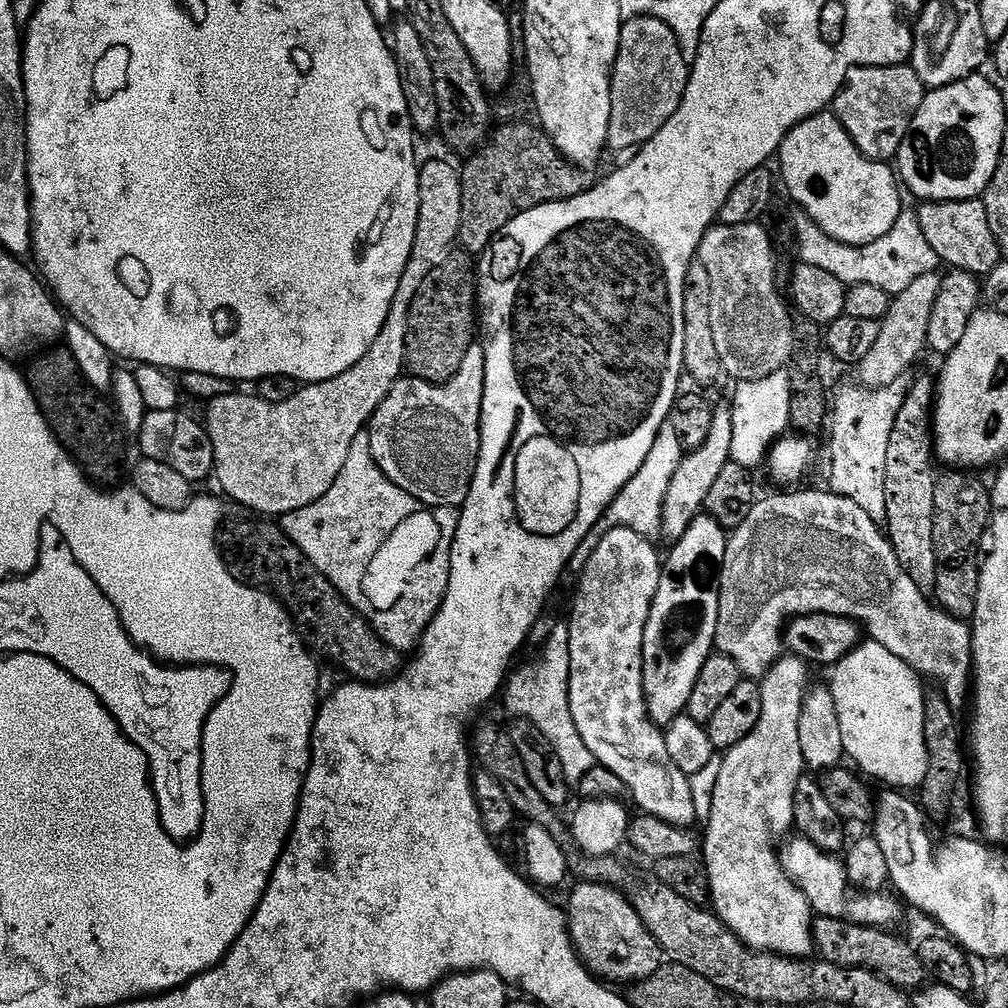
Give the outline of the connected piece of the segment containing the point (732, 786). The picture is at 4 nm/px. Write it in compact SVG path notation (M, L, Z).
M780 671L767 672L759 681L762 718L758 718L758 726L754 726L752 733L742 738L738 746L723 753L719 761L720 773L713 785L712 808L706 819L708 829L704 832L702 863L708 869L710 878L711 907L720 917L720 921L745 946L753 948L755 952L773 952L776 956L789 958L808 958L814 952L814 913L806 894L802 894L802 890L781 866L778 845L793 831L795 825L795 788L806 772L802 746L798 742L798 714L802 714L804 698L808 695L813 681L811 682L812 676L808 672Z

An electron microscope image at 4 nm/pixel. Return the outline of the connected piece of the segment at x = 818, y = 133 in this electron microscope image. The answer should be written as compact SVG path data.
M825 110L804 120L788 131L788 136L780 143L778 161L780 172L784 175L784 184L792 195L792 200L807 216L814 218L830 238L846 242L850 246L866 246L878 242L882 234L890 234L894 222L898 222L902 205L900 205L901 185L895 171L888 169L887 163L868 160L858 150L842 122L831 111Z

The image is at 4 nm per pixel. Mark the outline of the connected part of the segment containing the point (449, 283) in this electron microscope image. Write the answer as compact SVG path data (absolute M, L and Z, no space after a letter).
M456 250L445 264L428 275L414 298L404 355L407 371L427 384L446 384L458 374L466 350L477 340L478 268L471 255Z

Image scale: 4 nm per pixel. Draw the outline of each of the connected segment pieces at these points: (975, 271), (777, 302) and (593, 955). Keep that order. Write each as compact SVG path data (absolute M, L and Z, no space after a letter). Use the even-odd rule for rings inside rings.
M983 199L929 200L919 205L918 222L922 222L933 257L937 261L945 260L949 269L983 278L999 266L1002 253L994 238L994 230L990 230L990 218Z
M717 222L702 238L698 258L710 273L712 299L710 327L714 330L714 343L718 349L721 369L733 376L733 381L770 378L770 374L783 372L789 367L794 350L794 312L780 297L776 289L776 252L763 223L726 225Z
M580 882L568 896L566 923L576 955L584 967L601 981L621 980L628 986L645 980L660 969L660 944L619 888L613 888L610 884Z

